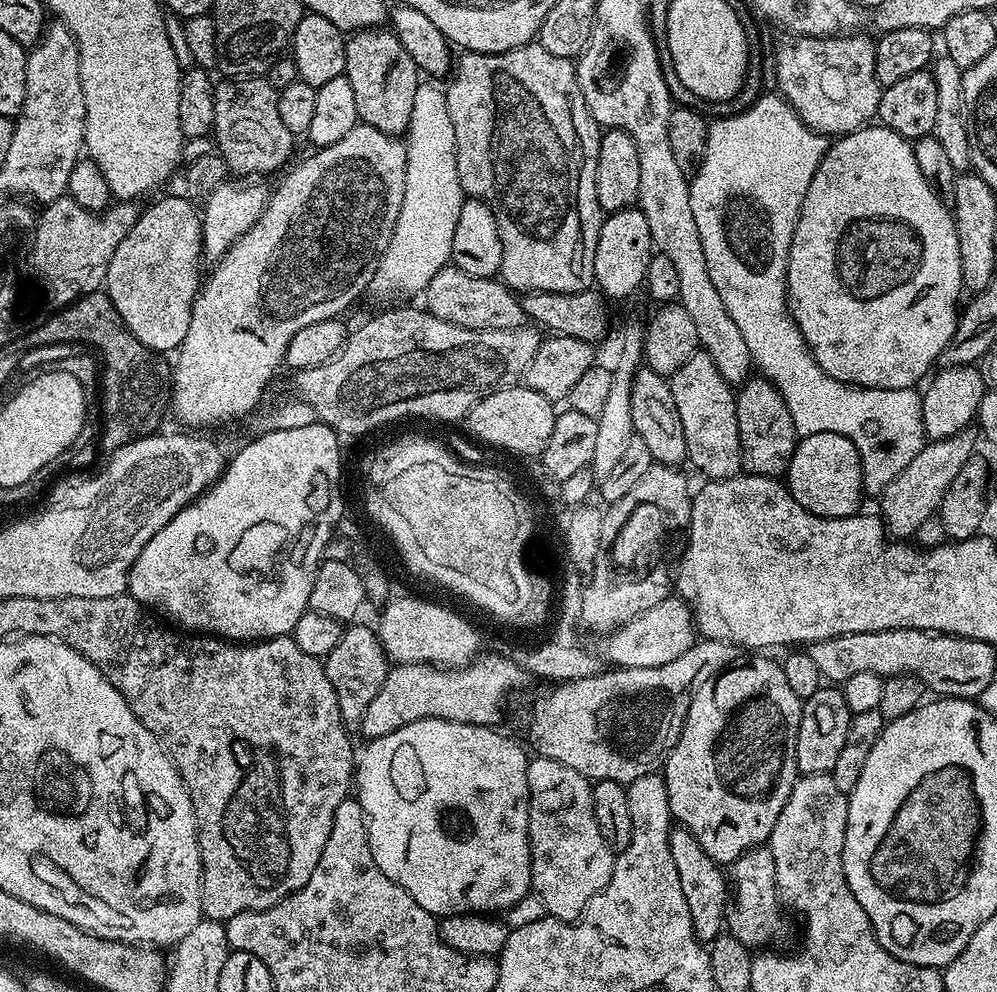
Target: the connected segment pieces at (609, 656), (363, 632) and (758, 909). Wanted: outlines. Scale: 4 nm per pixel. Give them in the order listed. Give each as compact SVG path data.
M669 598L650 606L650 610L622 627L612 629L601 639L604 641L598 652L609 665L621 668L666 666L666 662L674 662L678 654L686 654L697 636L691 607L683 599Z
M360 623L345 627L338 646L334 646L334 650L330 650L330 654L322 660L326 678L330 678L330 686L334 686L334 694L338 698L342 722L349 730L359 729L362 714L366 714L366 706L370 706L370 701L378 694L378 690L382 690L382 682L386 682L390 667L377 629L367 628Z
M767 846L751 848L730 865L730 895L726 913L727 931L750 950L764 950L784 936L788 920L784 917L780 892L776 888L774 854Z

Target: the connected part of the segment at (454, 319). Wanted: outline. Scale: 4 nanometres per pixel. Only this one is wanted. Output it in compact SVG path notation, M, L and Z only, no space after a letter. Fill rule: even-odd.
M455 266L438 270L438 274L430 278L422 300L425 300L427 311L438 318L470 330L514 330L526 324L517 293L507 284L491 276L478 278L474 274L466 274L466 270Z

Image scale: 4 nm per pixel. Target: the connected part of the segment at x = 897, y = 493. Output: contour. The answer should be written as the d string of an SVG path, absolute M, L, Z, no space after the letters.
M965 430L945 440L925 443L924 448L918 450L917 456L910 462L910 466L906 466L906 470L902 470L902 474L898 474L898 478L894 478L894 482L890 482L890 486L879 493L878 512L885 529L893 537L915 537L922 522L939 513L942 498L946 490L950 490L950 482L954 482L958 470L962 470L962 466L966 466L966 462L977 451L976 440L978 441L978 436L975 431Z

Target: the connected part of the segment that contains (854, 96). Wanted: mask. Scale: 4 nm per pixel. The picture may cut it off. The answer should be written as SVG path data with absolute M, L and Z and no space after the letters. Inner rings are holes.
M871 35L797 36L789 41L776 52L776 80L780 83L778 92L811 132L816 132L821 138L839 138L857 132L871 121L868 119L876 116L882 89L876 80L876 45Z

